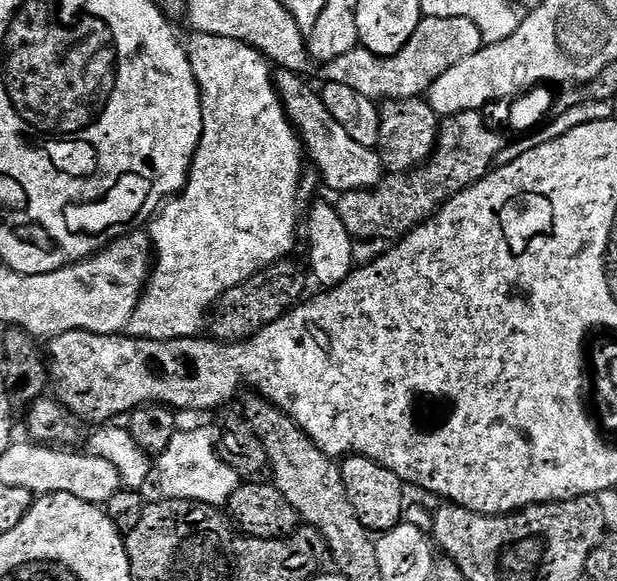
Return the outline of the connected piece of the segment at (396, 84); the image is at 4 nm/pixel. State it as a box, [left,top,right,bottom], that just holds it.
[323,16,484,102]

